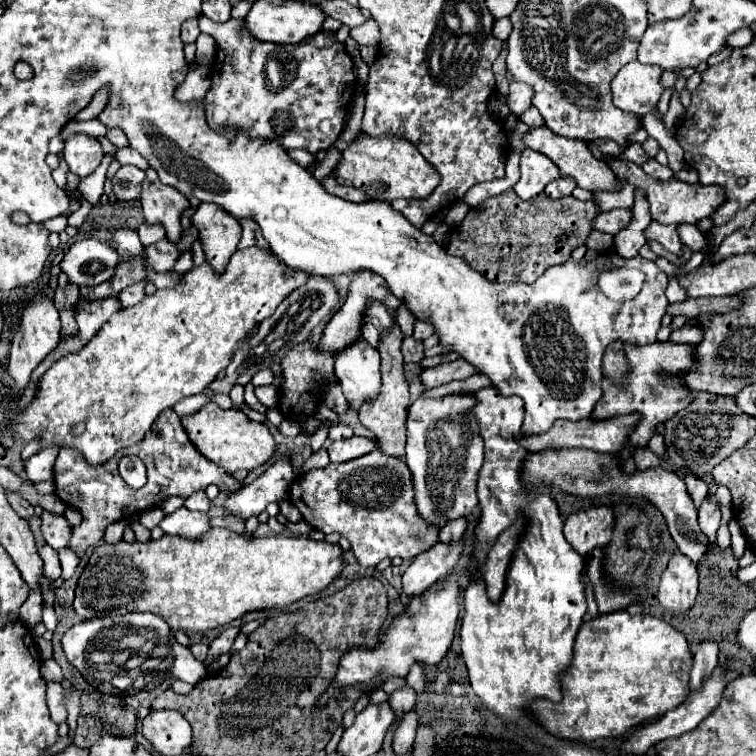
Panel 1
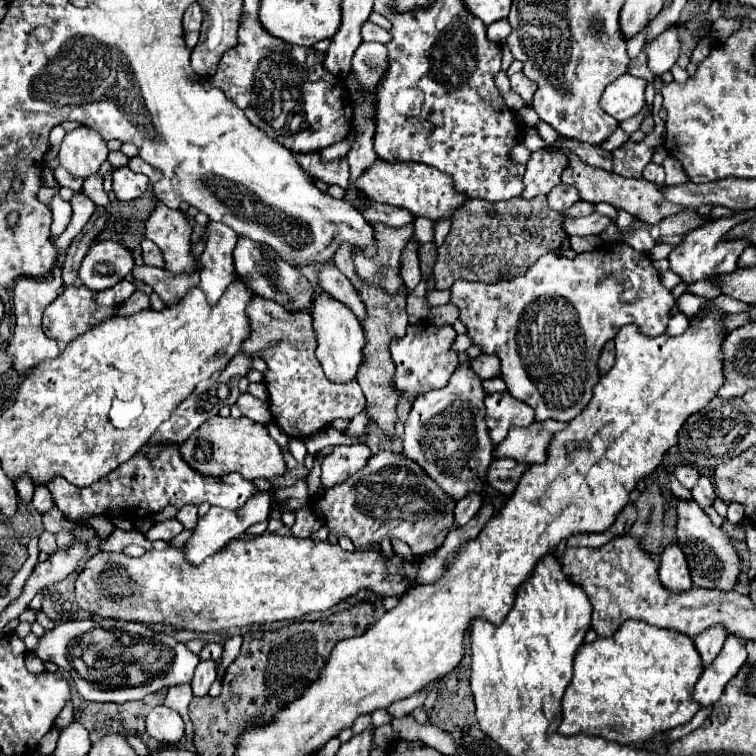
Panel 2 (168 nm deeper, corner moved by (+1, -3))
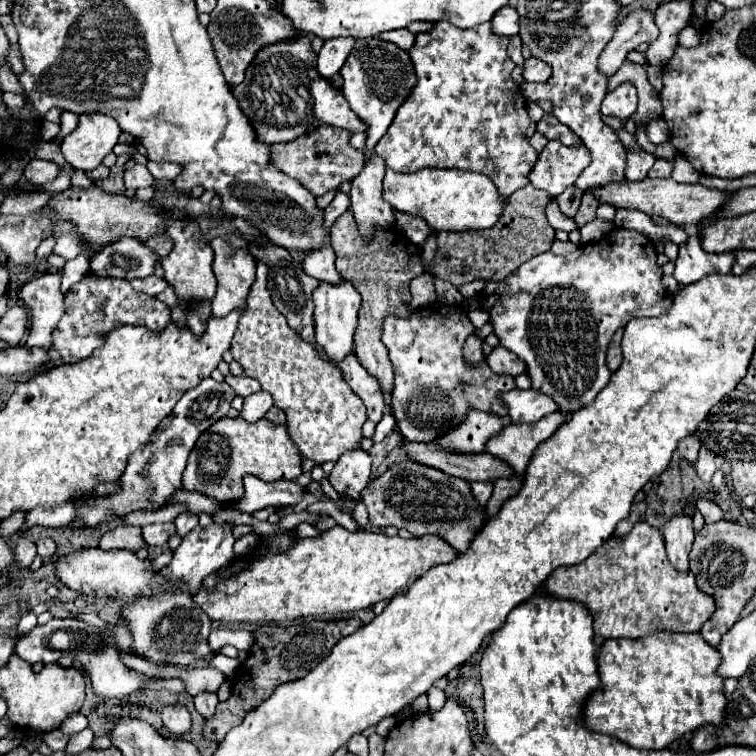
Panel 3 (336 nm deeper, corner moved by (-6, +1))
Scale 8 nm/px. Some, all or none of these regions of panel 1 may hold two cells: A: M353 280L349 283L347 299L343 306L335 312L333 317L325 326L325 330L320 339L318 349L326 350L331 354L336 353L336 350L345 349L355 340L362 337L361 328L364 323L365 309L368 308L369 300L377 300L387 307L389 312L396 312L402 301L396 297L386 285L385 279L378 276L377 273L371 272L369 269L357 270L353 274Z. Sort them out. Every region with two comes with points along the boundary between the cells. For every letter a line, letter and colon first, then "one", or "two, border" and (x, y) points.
A: one

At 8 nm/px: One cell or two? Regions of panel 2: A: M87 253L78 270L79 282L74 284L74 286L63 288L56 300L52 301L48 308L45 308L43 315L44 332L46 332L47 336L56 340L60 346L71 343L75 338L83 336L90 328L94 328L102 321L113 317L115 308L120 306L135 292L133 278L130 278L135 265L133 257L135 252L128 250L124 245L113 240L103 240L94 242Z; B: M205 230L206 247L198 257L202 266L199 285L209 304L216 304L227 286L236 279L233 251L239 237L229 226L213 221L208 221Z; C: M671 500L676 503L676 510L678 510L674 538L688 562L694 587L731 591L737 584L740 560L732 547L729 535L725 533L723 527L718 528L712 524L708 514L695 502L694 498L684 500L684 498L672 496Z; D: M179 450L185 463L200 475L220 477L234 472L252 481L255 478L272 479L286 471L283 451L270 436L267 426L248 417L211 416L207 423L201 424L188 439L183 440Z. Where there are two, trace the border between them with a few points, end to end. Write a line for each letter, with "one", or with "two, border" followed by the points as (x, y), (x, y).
A: two, border (129, 277), (124, 276), (110, 287), (97, 291), (85, 287), (79, 282)
B: one
C: one
D: one

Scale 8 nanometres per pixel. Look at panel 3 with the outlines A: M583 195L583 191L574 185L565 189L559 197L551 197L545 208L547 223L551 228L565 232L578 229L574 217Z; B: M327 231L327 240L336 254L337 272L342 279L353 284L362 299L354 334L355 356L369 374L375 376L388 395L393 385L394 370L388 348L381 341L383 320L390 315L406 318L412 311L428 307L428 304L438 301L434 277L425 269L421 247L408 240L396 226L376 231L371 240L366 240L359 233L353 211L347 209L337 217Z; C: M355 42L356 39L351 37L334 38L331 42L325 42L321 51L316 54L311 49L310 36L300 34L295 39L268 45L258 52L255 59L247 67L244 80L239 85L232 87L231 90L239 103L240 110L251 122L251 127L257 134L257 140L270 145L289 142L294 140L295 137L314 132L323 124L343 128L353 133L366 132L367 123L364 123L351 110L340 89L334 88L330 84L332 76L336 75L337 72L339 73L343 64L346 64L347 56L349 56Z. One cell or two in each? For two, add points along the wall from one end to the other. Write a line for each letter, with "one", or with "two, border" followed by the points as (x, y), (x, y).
A: two, border (555, 197), (554, 199), (560, 211), (573, 219)
B: two, border (428, 271), (417, 275), (410, 282), (411, 297), (408, 300), (407, 307), (411, 311)
C: two, border (316, 54), (315, 69), (329, 81)

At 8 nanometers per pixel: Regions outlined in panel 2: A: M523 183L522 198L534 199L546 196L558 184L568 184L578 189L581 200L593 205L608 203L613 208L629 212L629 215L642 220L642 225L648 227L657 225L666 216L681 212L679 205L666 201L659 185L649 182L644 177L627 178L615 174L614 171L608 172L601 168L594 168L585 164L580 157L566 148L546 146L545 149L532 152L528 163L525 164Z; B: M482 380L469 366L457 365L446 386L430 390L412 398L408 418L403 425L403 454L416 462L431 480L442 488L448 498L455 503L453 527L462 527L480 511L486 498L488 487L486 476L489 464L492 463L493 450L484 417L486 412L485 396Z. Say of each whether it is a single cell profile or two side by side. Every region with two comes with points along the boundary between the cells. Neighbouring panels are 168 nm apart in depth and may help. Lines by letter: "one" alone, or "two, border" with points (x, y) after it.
A: two, border (544, 149), (559, 151), (566, 156), (565, 168), (560, 174), (561, 182)
B: two, border (484, 498), (477, 492), (469, 492), (455, 503)

